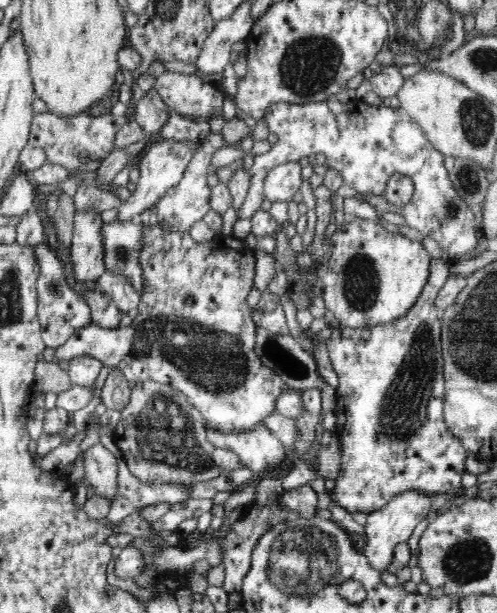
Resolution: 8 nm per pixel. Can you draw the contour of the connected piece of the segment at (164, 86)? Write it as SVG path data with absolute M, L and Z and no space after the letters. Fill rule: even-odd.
M166 70L155 78L155 88L168 108L182 117L210 121L223 115L225 92L214 83L205 83L194 74Z

